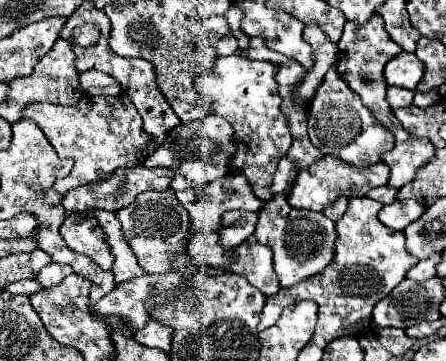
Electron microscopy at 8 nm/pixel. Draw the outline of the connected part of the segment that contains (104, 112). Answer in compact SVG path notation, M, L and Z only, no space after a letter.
M126 94L82 96L76 106L38 102L24 110L24 118L30 118L40 126L40 130L46 134L60 158L74 160L72 172L66 178L54 182L54 190L62 196L82 184L112 178L118 168L142 164L146 160L146 156L142 156L142 150L146 150L154 142L152 134L144 130L142 118L132 106L132 102L126 98Z

